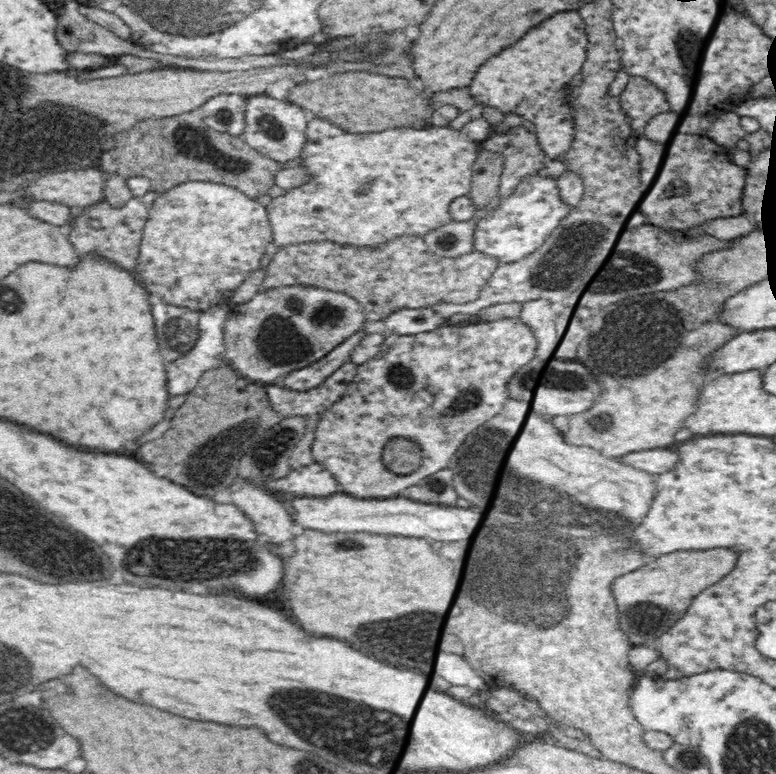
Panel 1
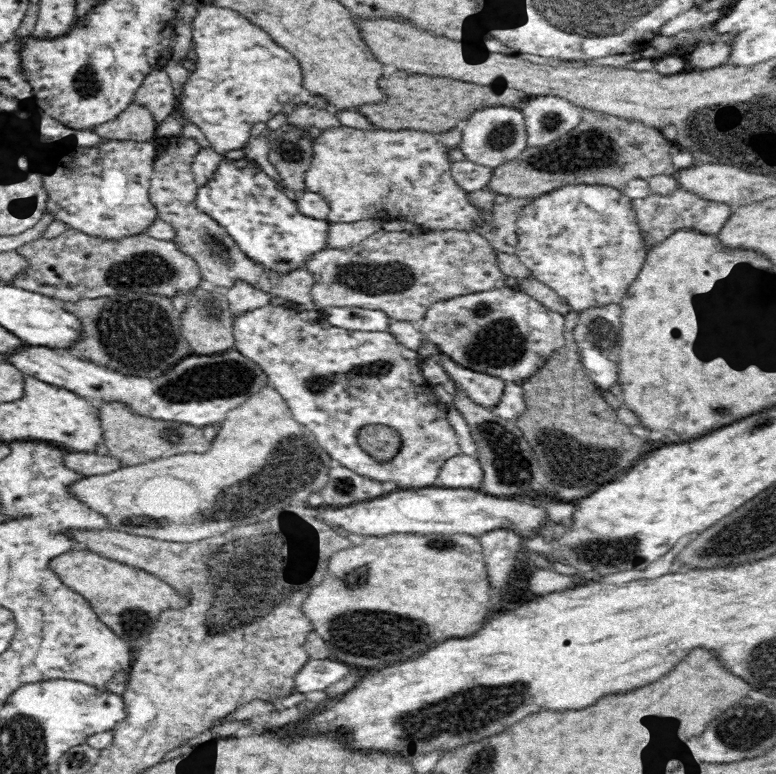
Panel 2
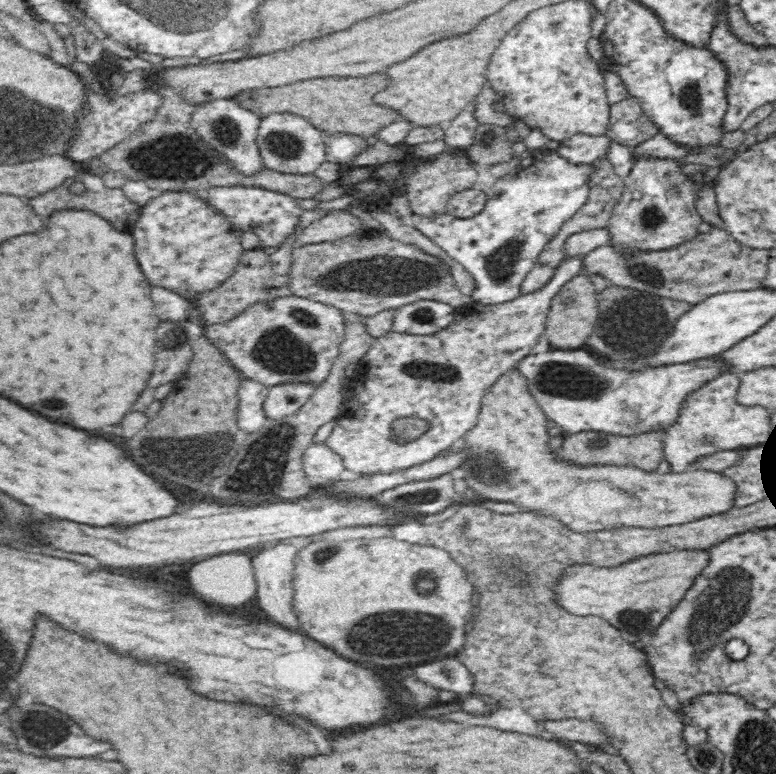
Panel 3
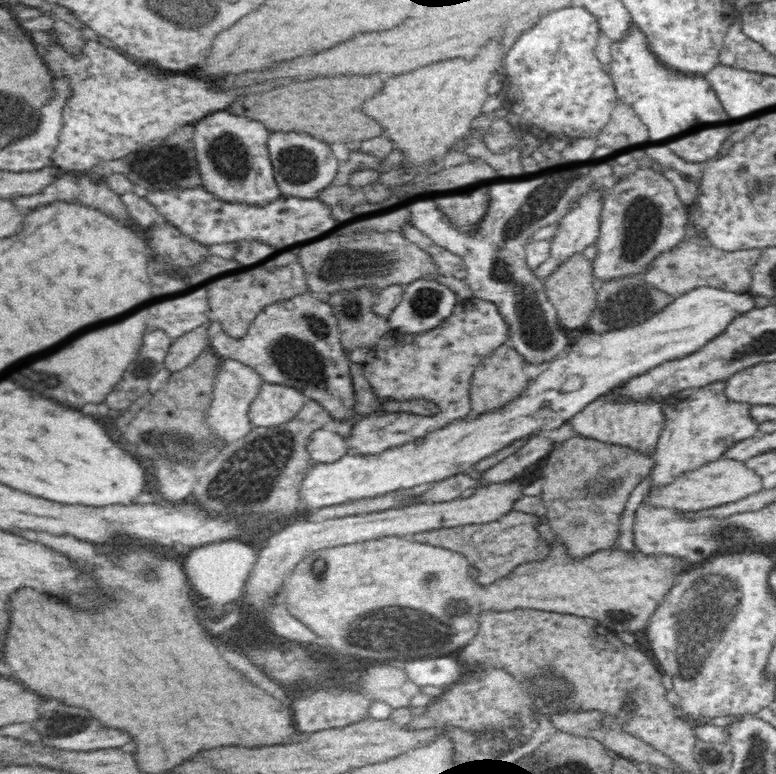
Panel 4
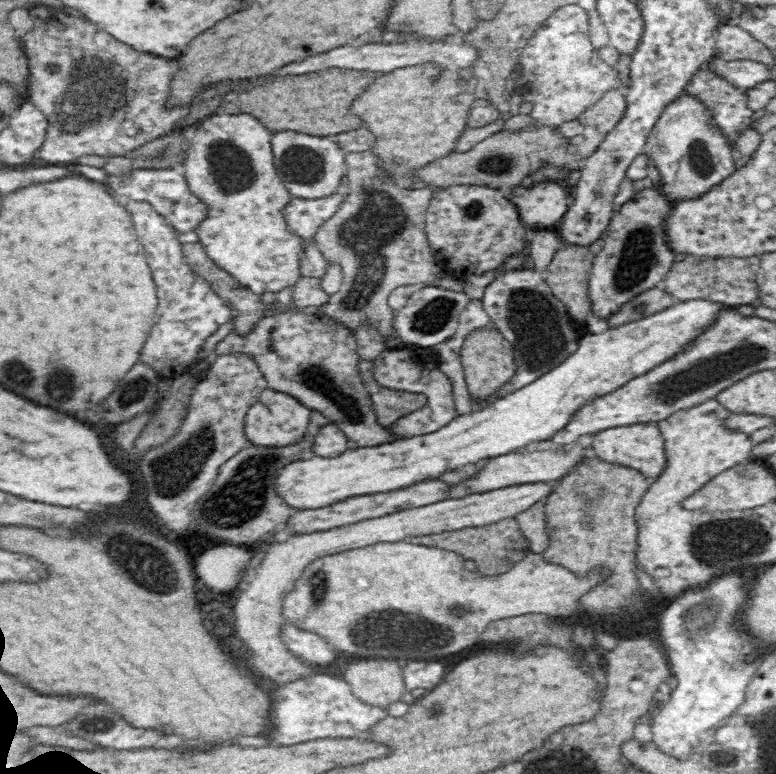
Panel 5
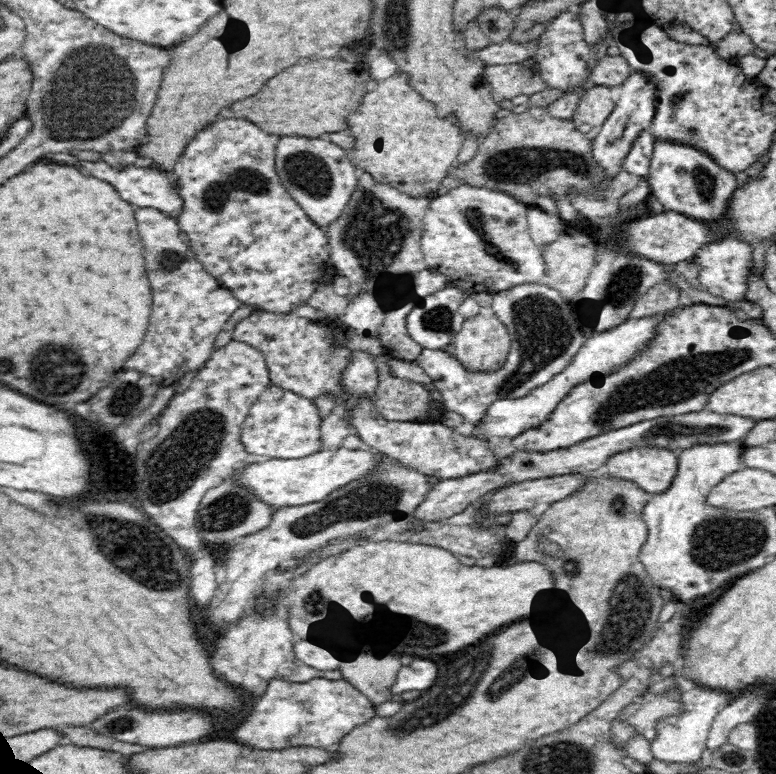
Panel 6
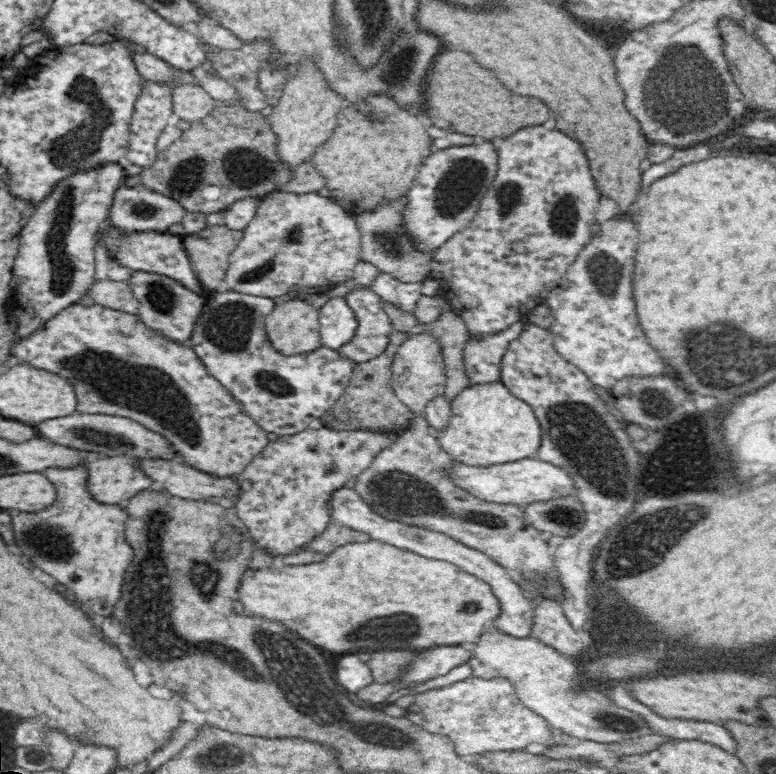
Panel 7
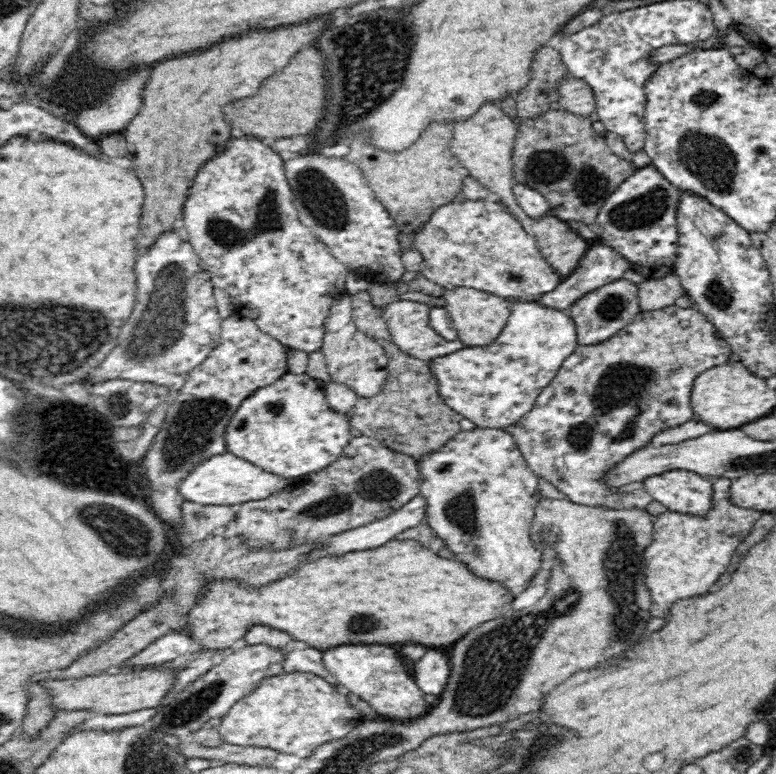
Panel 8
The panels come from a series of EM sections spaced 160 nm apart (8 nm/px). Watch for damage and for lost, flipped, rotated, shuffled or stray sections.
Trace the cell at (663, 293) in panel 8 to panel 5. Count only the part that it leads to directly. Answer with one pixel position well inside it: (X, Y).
(654, 300)

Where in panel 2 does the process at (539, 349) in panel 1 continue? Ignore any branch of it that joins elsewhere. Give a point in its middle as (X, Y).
(242, 298)

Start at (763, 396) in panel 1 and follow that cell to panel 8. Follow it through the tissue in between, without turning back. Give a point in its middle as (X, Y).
(690, 553)

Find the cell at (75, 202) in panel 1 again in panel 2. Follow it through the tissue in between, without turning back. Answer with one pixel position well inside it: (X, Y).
(717, 183)

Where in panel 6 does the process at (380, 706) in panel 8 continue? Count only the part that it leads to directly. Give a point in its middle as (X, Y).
(317, 654)

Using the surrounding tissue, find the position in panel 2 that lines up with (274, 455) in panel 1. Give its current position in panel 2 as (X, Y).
(505, 453)

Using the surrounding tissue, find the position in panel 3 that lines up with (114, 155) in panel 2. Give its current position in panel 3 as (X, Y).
(661, 155)

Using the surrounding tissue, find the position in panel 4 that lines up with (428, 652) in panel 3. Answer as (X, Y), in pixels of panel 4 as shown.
(427, 649)

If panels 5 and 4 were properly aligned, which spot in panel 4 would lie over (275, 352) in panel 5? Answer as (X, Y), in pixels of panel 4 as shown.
(272, 344)

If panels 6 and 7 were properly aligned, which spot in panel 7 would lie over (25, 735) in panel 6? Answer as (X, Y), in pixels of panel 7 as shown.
(750, 735)

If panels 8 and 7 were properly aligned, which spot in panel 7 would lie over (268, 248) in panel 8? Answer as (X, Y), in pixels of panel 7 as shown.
(507, 248)

